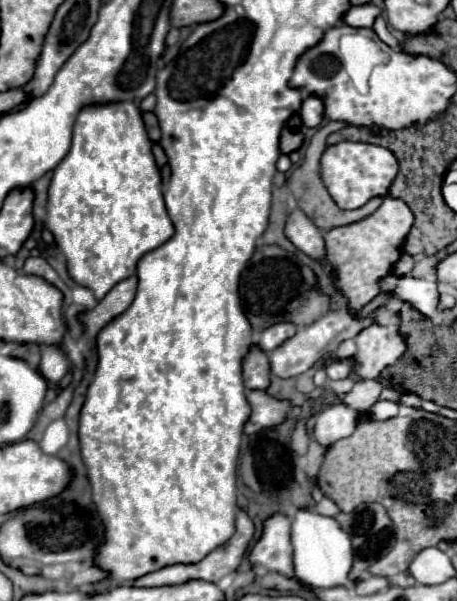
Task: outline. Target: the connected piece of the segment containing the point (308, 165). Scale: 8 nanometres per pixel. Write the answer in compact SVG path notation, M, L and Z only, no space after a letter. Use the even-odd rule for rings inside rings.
M329 121L327 125L319 127L317 133L313 135L309 147L307 147L307 155L305 155L303 165L299 165L299 167L291 173L291 177L287 179L287 187L291 189L293 197L297 199L299 209L303 209L305 215L317 215L317 225L319 225L319 229L333 229L333 227L341 227L341 225L355 223L355 221L359 221L359 219L371 215L371 213L381 205L381 199L375 197L375 199L371 199L369 203L365 203L363 207L359 207L359 209L343 211L343 209L339 209L337 203L331 199L329 191L325 189L325 185L323 185L323 181L321 181L321 175L319 175L319 161L321 161L323 151L327 149L327 137L329 137L333 131L339 131L339 129L343 129L343 127L347 127L347 123L343 123L343 121Z

